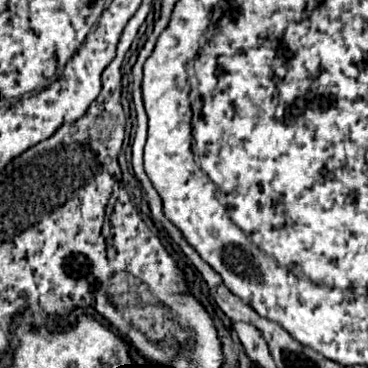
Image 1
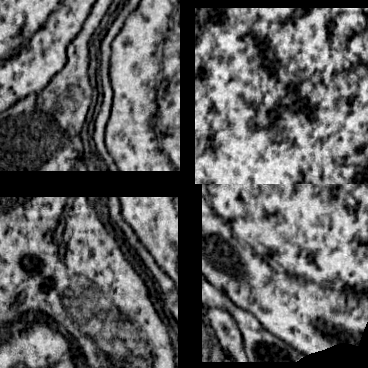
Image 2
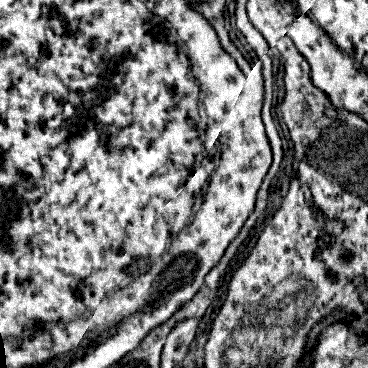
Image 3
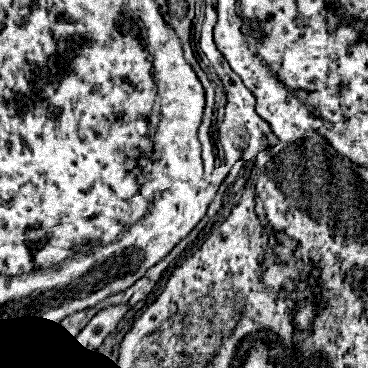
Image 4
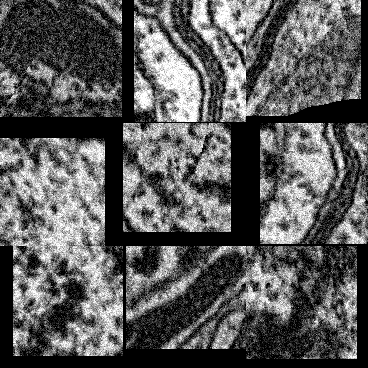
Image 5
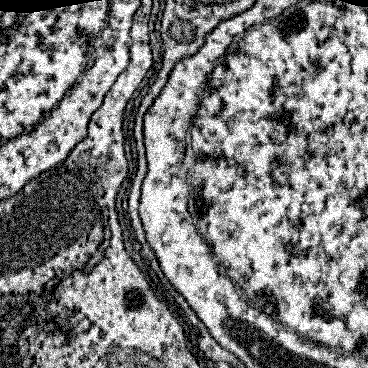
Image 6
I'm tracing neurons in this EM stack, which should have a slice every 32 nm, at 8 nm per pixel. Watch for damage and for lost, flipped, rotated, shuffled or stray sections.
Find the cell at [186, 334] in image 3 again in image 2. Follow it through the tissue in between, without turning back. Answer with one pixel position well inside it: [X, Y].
[227, 334]

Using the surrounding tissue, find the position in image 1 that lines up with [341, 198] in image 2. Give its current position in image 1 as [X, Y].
[360, 202]

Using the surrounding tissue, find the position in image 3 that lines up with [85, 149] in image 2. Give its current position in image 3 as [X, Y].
[292, 167]

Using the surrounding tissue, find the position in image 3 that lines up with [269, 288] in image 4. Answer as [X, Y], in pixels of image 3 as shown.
[334, 274]

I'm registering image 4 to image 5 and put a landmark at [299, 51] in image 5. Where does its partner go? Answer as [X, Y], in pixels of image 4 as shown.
[192, 294]

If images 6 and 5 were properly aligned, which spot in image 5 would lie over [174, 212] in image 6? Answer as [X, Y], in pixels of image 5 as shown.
[297, 174]

